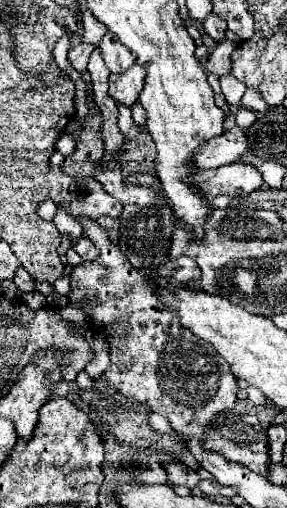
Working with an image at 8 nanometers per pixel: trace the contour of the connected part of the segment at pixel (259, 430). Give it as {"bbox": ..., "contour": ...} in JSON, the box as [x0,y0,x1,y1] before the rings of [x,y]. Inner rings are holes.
{"bbox":[204,411,270,477],"contour":[[[228,411],[228,413],[220,413],[218,419],[212,421],[208,435],[206,435],[206,443],[204,447],[210,451],[218,451],[222,453],[228,461],[232,463],[240,463],[246,465],[248,469],[252,469],[258,475],[268,477],[270,473],[270,447],[268,447],[268,427],[264,427],[260,423],[258,417],[250,415],[250,413],[236,413],[236,411]]]}

